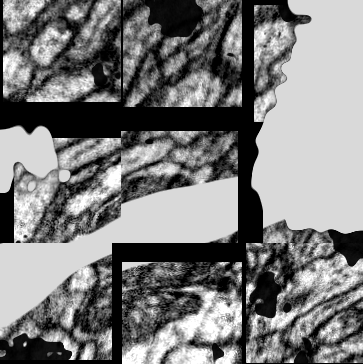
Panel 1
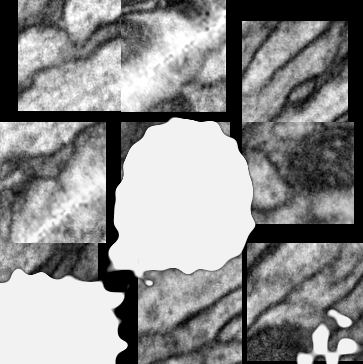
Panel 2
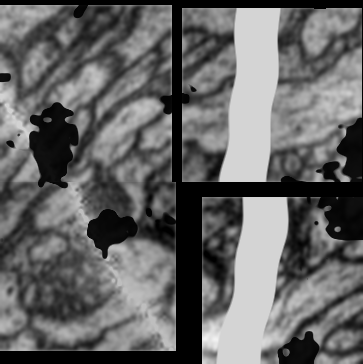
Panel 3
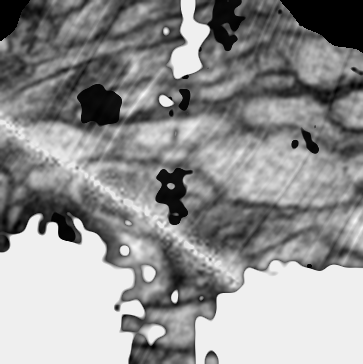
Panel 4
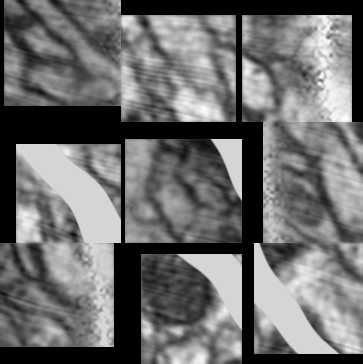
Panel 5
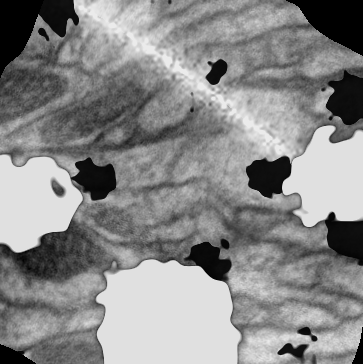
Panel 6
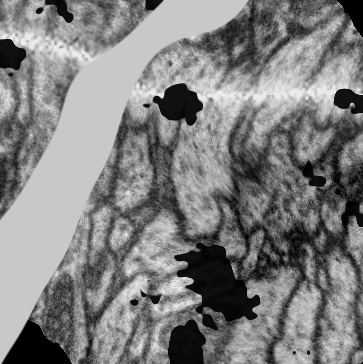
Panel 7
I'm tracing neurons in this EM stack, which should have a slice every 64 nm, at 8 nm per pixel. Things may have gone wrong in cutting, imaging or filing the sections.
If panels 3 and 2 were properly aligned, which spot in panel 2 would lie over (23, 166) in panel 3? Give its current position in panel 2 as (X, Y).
(251, 64)

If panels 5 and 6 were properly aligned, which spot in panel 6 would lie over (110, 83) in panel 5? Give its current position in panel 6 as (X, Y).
(94, 65)

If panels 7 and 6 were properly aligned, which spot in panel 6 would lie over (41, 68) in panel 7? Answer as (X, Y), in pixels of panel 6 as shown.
(190, 33)

